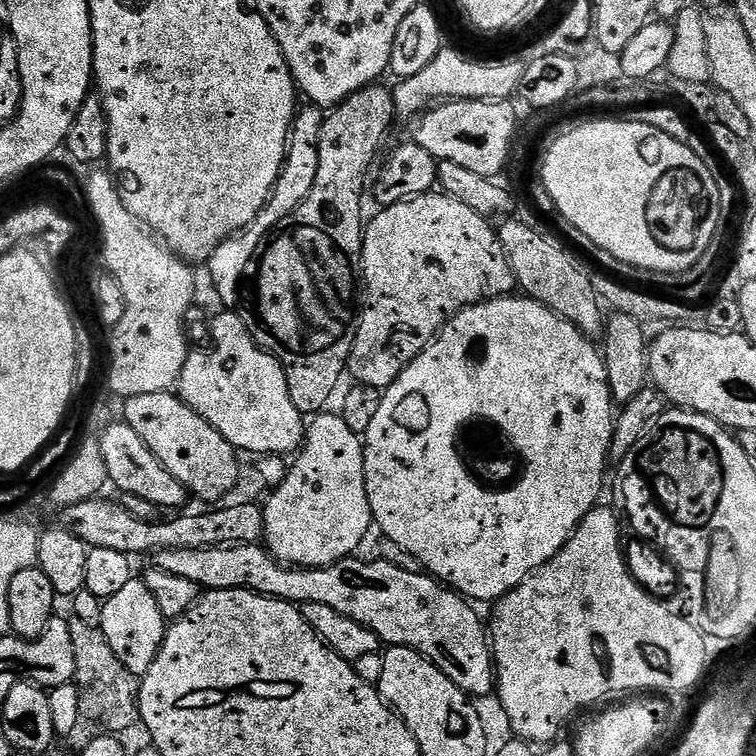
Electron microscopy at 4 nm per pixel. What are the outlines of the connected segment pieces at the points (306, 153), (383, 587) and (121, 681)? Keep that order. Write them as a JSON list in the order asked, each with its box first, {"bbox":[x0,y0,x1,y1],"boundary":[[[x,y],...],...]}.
[{"bbox":[206,106,325,306],"boundary":[[[304,106],[296,113],[296,119],[292,122],[292,130],[288,141],[288,155],[284,158],[284,169],[280,177],[272,187],[272,195],[262,206],[258,218],[250,222],[242,232],[231,236],[229,240],[223,240],[216,247],[206,261],[208,272],[212,275],[212,284],[216,287],[216,296],[224,303],[224,306],[232,306],[236,300],[236,291],[240,288],[240,280],[245,279],[244,271],[252,260],[254,250],[258,250],[258,242],[273,228],[282,218],[286,218],[302,202],[306,202],[306,194],[314,187],[314,178],[318,175],[318,142],[322,134],[322,122],[325,113],[315,106]]]},{"bbox":[155,544,496,697],"boundary":[[[233,544],[227,548],[162,548],[155,553],[155,567],[160,568],[163,572],[170,574],[178,574],[178,578],[190,578],[190,582],[198,582],[201,589],[211,590],[214,588],[245,588],[247,592],[256,592],[260,596],[272,596],[276,600],[284,600],[288,604],[303,606],[305,604],[317,604],[318,606],[330,606],[330,610],[338,610],[338,614],[346,614],[346,618],[354,618],[354,622],[358,622],[362,626],[366,626],[370,630],[374,630],[374,634],[378,634],[378,638],[385,645],[394,648],[413,648],[415,652],[420,652],[430,662],[434,662],[434,666],[438,666],[438,670],[442,670],[442,674],[446,674],[446,678],[450,678],[450,682],[454,682],[464,692],[471,697],[491,696],[494,692],[496,683],[496,670],[492,659],[492,641],[490,639],[489,629],[480,621],[480,616],[475,612],[473,605],[469,603],[465,597],[451,587],[445,586],[439,580],[425,574],[423,571],[418,574],[410,574],[410,570],[402,570],[398,566],[394,566],[390,562],[386,562],[382,558],[376,560],[356,560],[360,558],[349,558],[347,560],[339,560],[337,564],[331,564],[325,568],[294,568],[287,564],[280,563],[267,547],[260,544]]]},{"bbox":[68,617,141,734],"boundary":[[[71,617],[68,620],[70,634],[73,639],[75,656],[75,684],[80,689],[82,698],[83,717],[98,722],[105,731],[122,734],[120,732],[136,726],[140,719],[140,681],[141,679],[130,673],[118,656],[111,649],[100,628],[92,627],[81,619]]]}]

